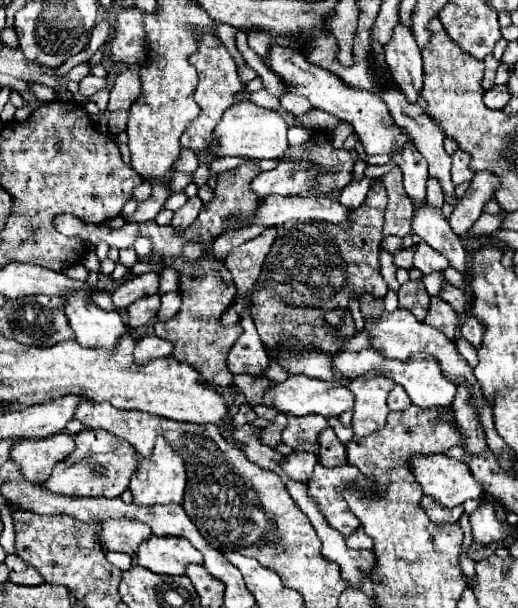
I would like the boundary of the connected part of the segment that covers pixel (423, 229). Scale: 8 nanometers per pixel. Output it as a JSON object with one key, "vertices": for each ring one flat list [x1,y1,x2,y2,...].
{"vertices":[[425,204,423,208,415,210,413,214,413,232,423,238,429,246,439,250,455,270,467,276,467,254,463,250,463,244,459,236,451,230,449,222,443,218,441,210,431,208]]}

